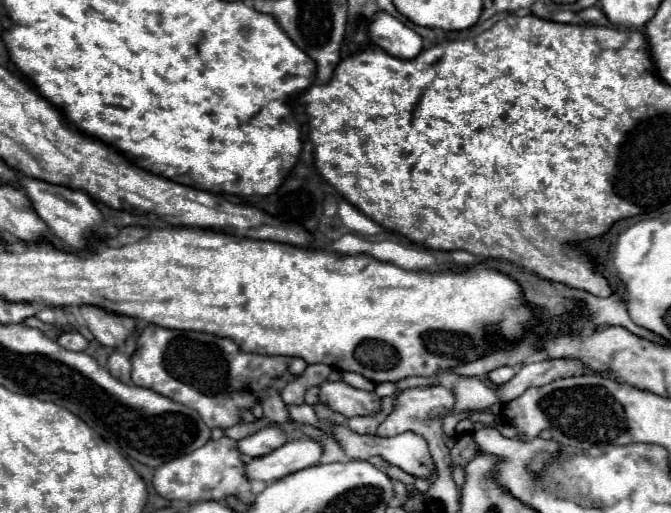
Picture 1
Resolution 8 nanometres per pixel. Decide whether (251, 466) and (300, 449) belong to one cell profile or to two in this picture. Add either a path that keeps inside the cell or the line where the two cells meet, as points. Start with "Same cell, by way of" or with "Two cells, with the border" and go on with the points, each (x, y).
Same cell, by way of (264, 465)

